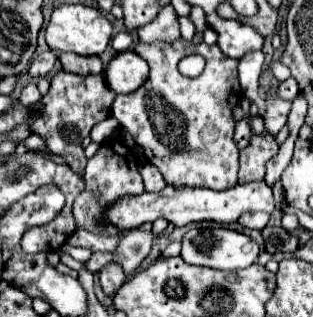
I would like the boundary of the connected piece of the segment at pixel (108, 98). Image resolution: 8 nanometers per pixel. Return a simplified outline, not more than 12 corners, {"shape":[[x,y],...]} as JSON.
{"shape":[[58,71],[32,131],[84,175],[80,143],[110,115],[102,75]]}

